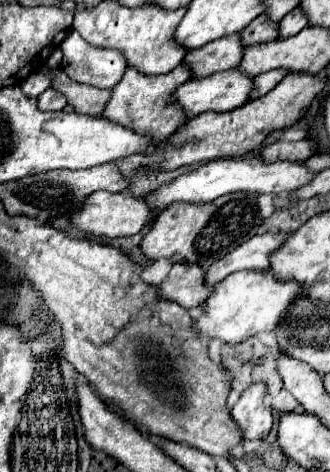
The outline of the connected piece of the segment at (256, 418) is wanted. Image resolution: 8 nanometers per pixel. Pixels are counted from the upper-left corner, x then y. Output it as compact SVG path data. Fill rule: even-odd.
M254 384L240 396L240 400L230 412L234 422L242 430L244 440L264 438L272 428L272 410L264 404L264 398L266 398L264 384Z

